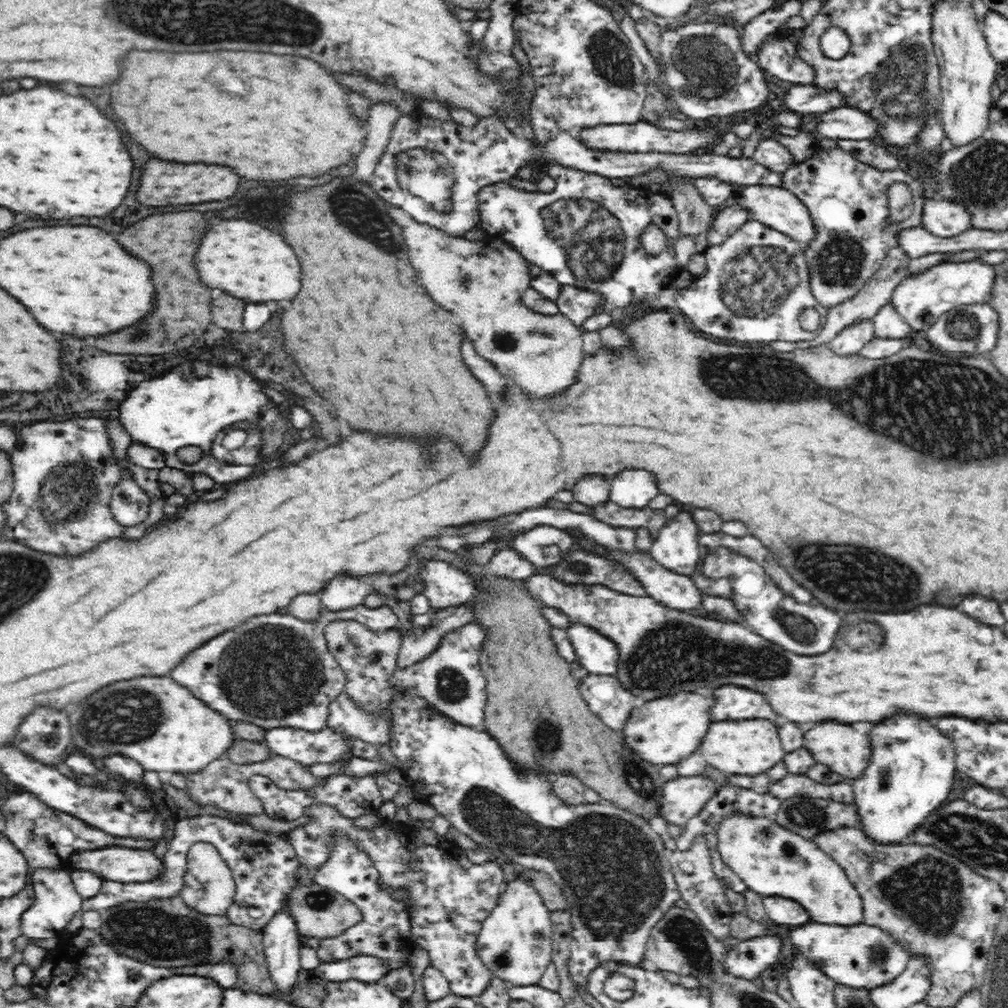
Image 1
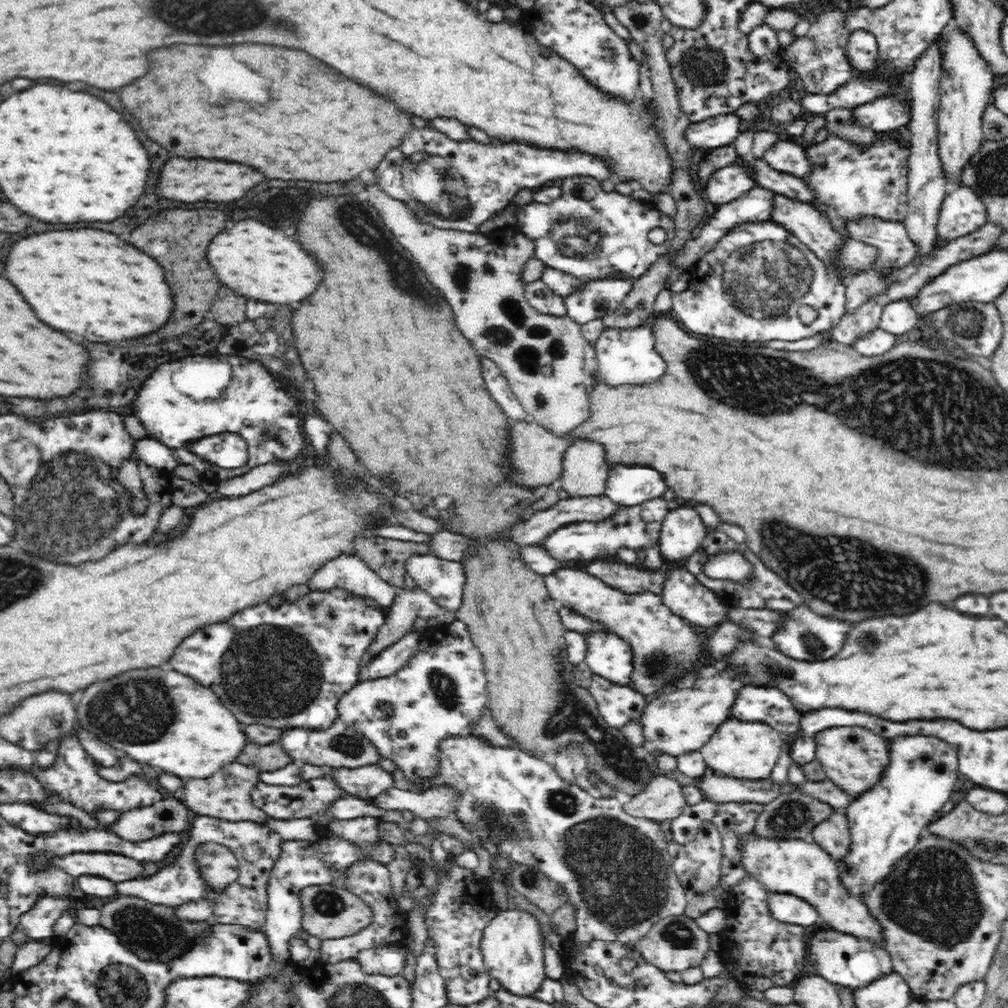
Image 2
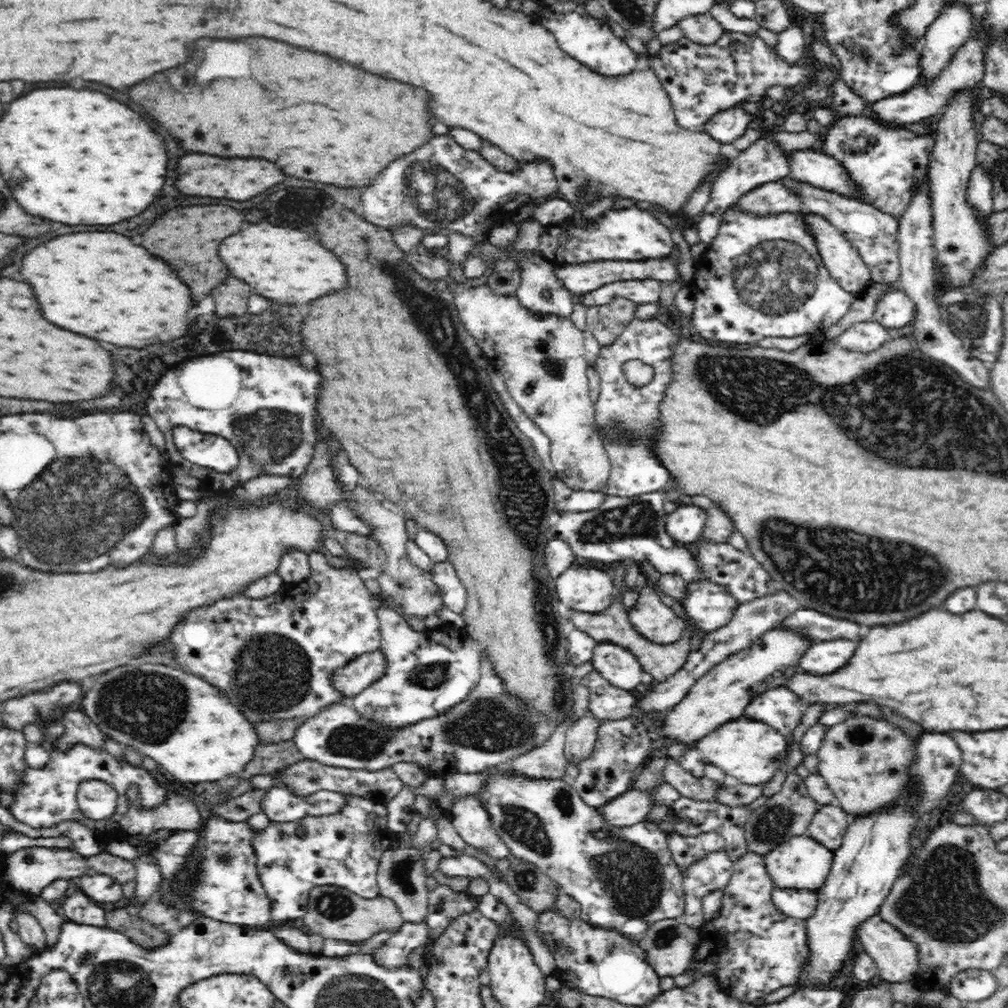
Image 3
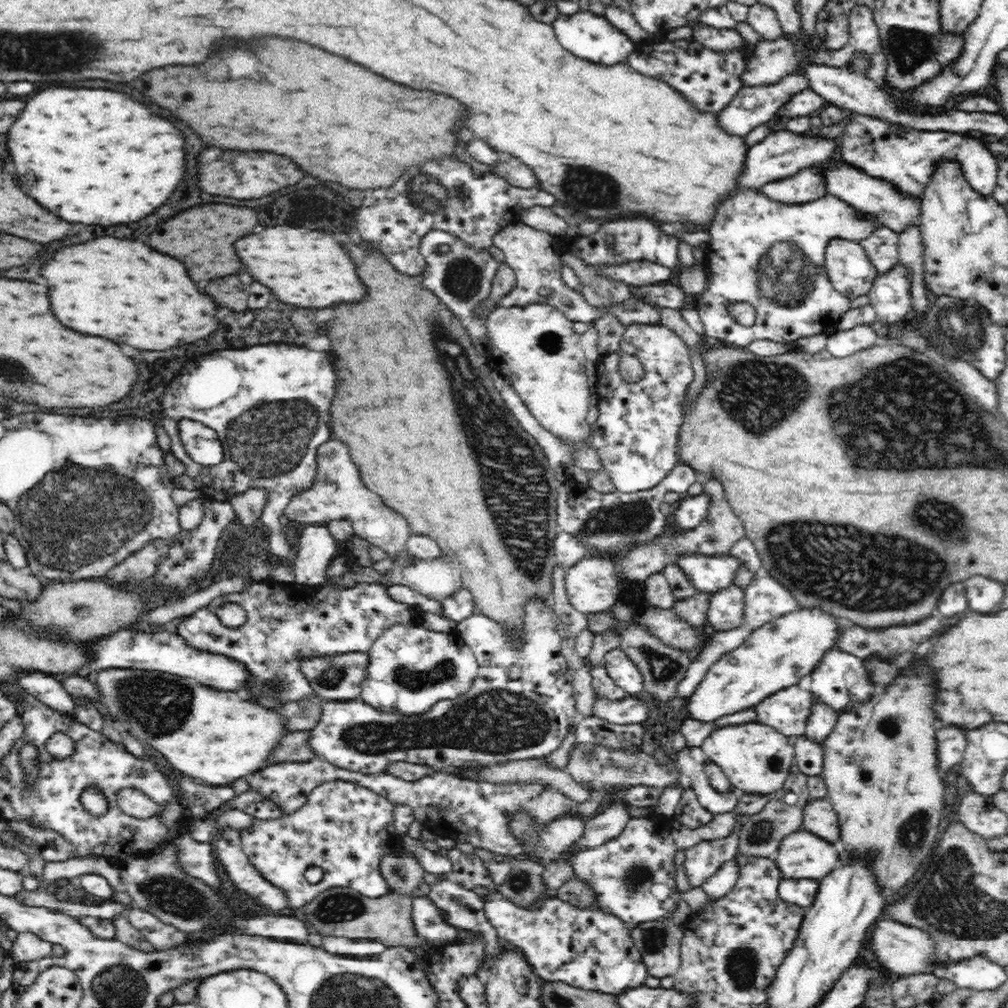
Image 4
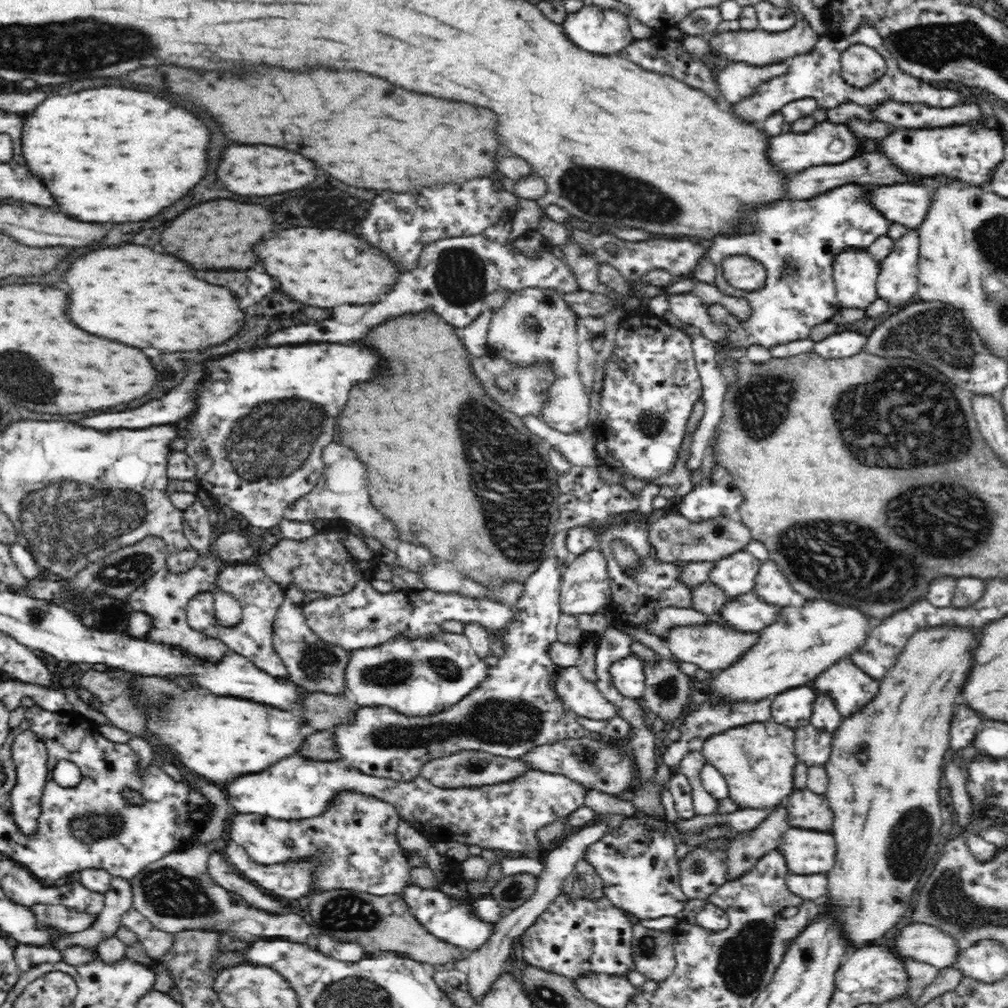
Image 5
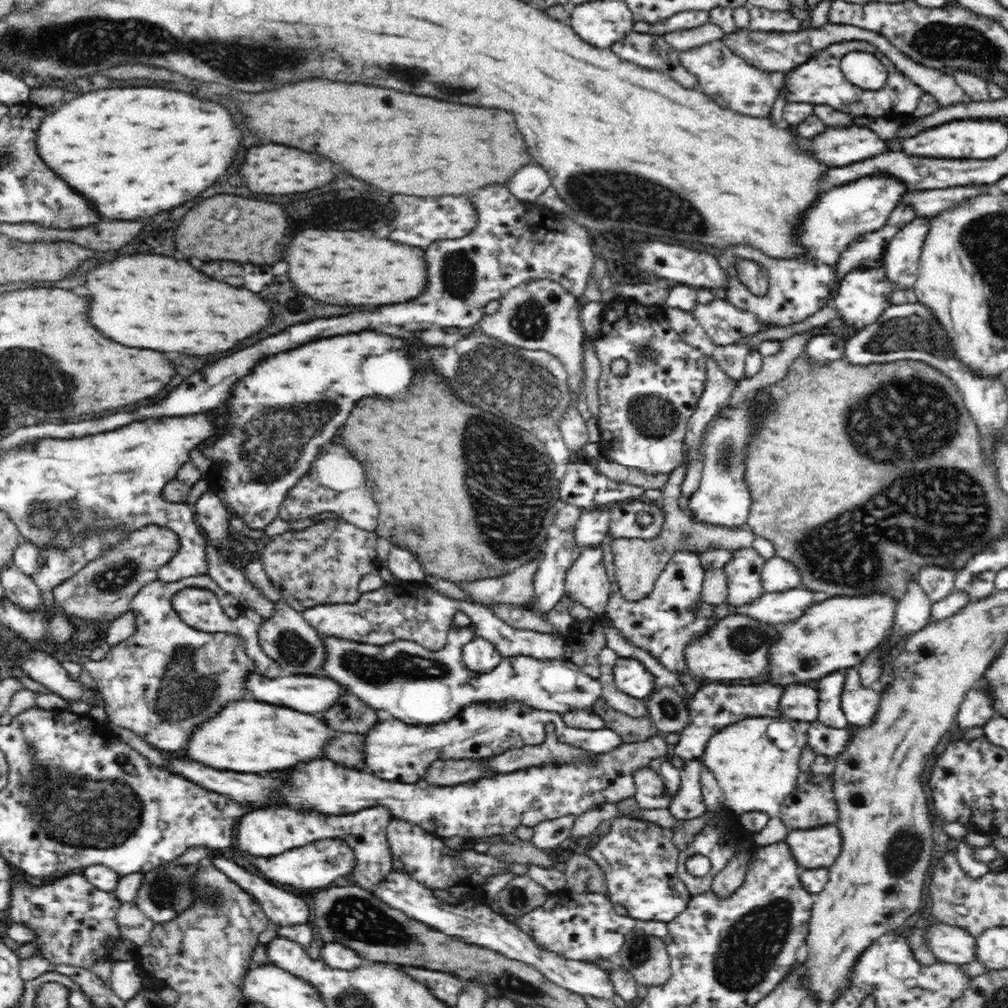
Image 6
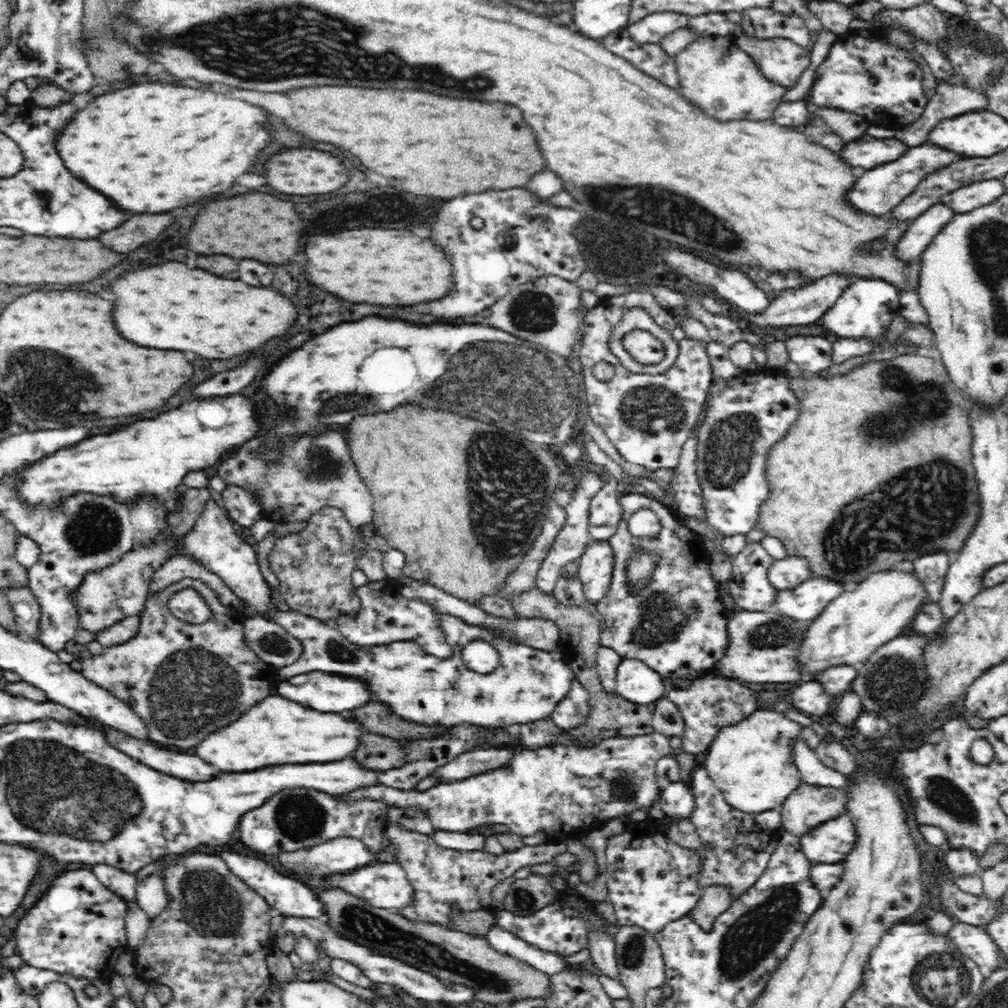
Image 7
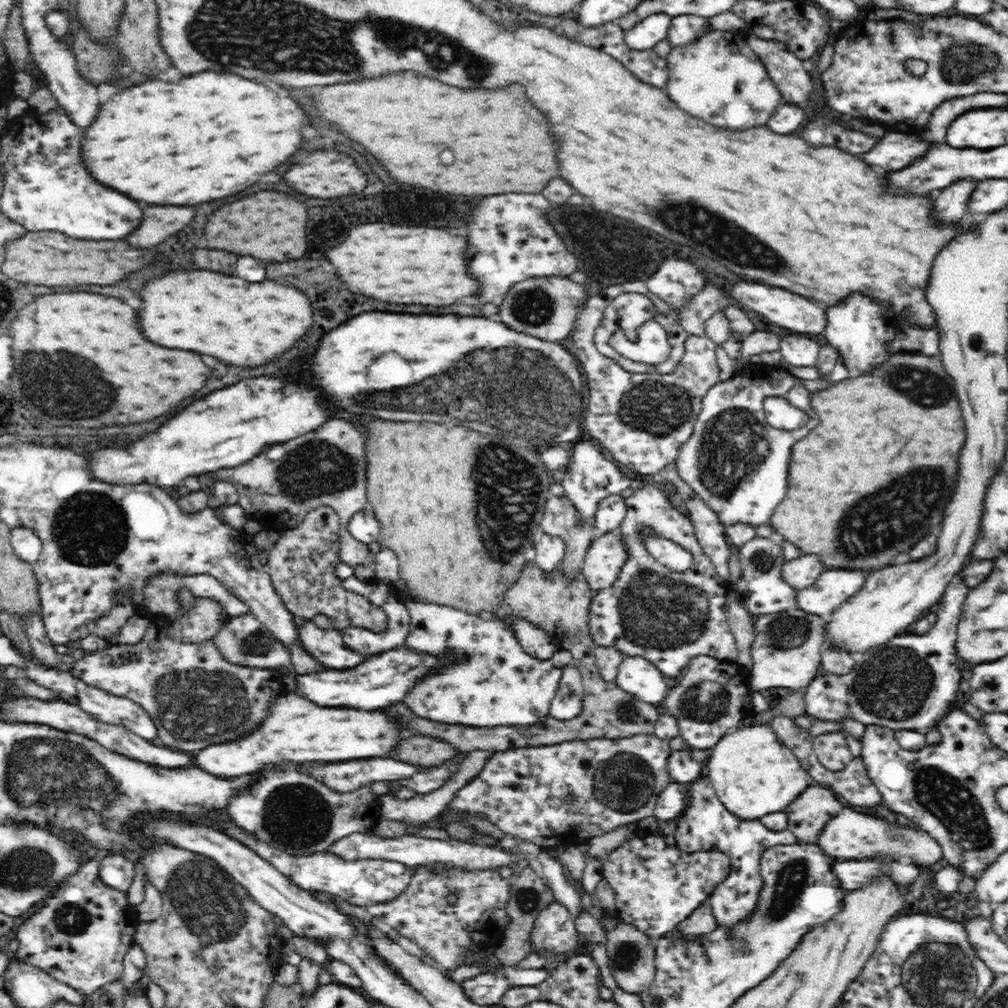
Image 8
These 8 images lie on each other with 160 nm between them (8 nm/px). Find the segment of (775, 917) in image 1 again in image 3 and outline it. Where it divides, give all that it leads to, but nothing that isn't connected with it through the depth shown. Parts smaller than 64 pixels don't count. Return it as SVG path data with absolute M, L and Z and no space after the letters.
M774 887L771 894L773 905L784 915L798 920L814 916L818 897L809 890L779 889Z

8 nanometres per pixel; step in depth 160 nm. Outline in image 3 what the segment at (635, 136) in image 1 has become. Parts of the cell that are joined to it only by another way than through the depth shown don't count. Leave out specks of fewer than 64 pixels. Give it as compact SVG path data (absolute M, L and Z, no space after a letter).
M741 104L734 106L733 109L713 114L699 130L705 132L720 145L732 144L746 132L748 125L754 119L755 116L746 112Z

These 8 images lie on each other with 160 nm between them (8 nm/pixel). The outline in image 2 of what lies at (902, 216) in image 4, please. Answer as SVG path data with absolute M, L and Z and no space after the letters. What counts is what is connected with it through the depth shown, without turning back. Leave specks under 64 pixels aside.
M778 139L764 151L763 159L770 168L804 178L804 174L810 170L805 149L792 140Z

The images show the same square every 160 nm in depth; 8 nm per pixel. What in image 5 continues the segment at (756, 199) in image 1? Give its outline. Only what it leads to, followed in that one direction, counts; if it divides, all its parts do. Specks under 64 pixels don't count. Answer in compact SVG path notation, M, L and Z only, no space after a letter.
M846 247L835 254L831 274L838 301L845 308L865 311L874 300L878 300L876 283L879 262L864 249Z

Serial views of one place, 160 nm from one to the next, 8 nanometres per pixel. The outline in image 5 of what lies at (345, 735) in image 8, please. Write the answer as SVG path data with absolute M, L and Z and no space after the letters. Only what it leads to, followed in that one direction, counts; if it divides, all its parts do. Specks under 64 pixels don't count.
M130 675L127 685L131 700L142 710L150 738L174 750L188 770L214 784L230 784L244 774L266 770L278 758L294 754L304 738L302 732L308 730L290 712L240 698L198 694L194 685L183 686L170 677Z

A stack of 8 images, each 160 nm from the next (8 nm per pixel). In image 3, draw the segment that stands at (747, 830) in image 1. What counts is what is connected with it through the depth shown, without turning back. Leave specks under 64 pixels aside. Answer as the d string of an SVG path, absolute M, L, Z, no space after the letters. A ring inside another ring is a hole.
M794 836L784 843L780 843L770 852L765 852L761 857L768 878L774 887L809 890L816 895L821 892L833 863L833 851L828 850L810 836ZM879 914L859 922L854 935L857 942L862 944L862 948L876 961L880 978L888 982L896 982L896 984L910 982L916 978L918 957L915 946Z

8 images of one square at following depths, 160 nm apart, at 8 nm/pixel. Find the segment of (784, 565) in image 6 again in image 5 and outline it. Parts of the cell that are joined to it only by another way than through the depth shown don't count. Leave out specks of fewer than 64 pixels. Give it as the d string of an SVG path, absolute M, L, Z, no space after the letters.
M770 559L760 565L752 592L756 593L758 600L782 609L786 606L801 605L805 601L805 598L788 584L776 563Z

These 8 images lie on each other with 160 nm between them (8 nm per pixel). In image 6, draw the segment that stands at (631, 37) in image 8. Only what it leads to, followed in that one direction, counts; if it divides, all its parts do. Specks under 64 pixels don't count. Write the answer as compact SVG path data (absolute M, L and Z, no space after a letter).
M686 11L680 14L674 14L673 17L666 18L664 22L650 24L648 22L635 22L633 30L642 34L663 35L669 32L678 32L681 30L692 30L698 26L710 23L708 11Z

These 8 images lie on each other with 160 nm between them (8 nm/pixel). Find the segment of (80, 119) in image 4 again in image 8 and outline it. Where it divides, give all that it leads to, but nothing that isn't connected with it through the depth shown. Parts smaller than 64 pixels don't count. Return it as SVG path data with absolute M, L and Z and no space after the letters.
M206 72L206 74L196 74L190 78L180 80L178 84L166 84L160 80L150 80L144 82L140 86L122 90L120 94L116 94L110 102L104 102L94 118L94 122L84 130L84 136L80 140L80 158L84 168L88 170L88 174L100 182L102 186L108 186L120 194L126 194L128 198L132 198L134 202L142 202L142 204L154 204L154 206L192 206L192 204L200 204L200 202L210 202L216 198L224 198L228 194L240 192L244 188L248 188L250 184L254 184L258 180L260 174L266 174L270 170L274 170L282 160L286 160L300 144L300 132L298 126L304 124L304 114L302 110L288 98L288 100L278 100L274 98L274 94L256 82L246 82L240 76L230 76L230 74L216 74L216 72Z

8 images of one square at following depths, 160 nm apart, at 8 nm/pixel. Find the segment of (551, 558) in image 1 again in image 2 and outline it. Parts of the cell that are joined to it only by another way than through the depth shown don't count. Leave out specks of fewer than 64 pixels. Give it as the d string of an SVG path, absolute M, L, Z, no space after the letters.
M654 498L638 506L622 506L622 510L606 522L577 522L561 526L547 534L538 545L550 558L560 563L566 560L615 559L614 554L619 546L636 550L656 546L660 525L669 511L664 498Z

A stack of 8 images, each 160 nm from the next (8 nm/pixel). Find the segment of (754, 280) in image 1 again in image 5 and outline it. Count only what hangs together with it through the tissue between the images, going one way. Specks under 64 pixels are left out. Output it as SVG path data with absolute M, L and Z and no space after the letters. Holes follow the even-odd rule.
M856 184L838 186L829 192L820 194L809 200L776 200L772 204L760 204L760 206L746 206L742 208L738 222L732 230L726 234L715 235L711 245L706 250L707 256L715 265L715 285L725 294L744 298L753 307L752 318L746 322L740 322L735 311L728 312L721 304L708 305L708 317L715 325L725 326L725 338L730 346L746 348L757 344L766 348L788 344L794 340L809 338L812 330L831 321L844 306L838 301L837 290L831 274L831 262L833 256L843 248L856 247L864 249L874 243L880 236L887 234L889 222L877 210L866 203L864 189ZM745 256L750 260L759 262L765 267L766 276L763 285L754 290L738 289L732 286L723 275L722 262L729 257Z

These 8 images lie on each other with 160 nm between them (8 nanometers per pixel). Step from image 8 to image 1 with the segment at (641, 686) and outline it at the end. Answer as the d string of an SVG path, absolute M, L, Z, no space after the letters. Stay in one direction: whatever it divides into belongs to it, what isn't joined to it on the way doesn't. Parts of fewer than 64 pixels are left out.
M570 622L565 628L576 662L594 675L615 675L618 649L611 640L589 626Z

